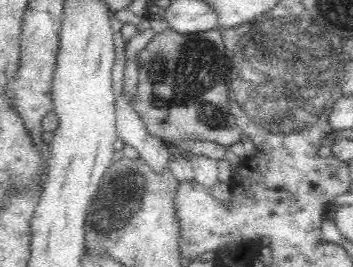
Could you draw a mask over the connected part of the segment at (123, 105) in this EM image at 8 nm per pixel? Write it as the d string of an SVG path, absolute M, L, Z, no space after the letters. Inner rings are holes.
M120 29L113 30L113 39L115 41L115 63L112 67L112 88L114 88L114 108L116 108L116 128L118 138L122 139L126 145L134 147L134 149L139 153L139 157L147 160L147 163L154 168L154 170L161 172L166 166L168 166L172 159L170 151L168 151L169 145L148 133L146 126L144 126L144 122L142 122L142 118L132 107L132 104L128 97L126 97L126 94L124 94L123 77L126 62L124 57L125 43L121 38Z

